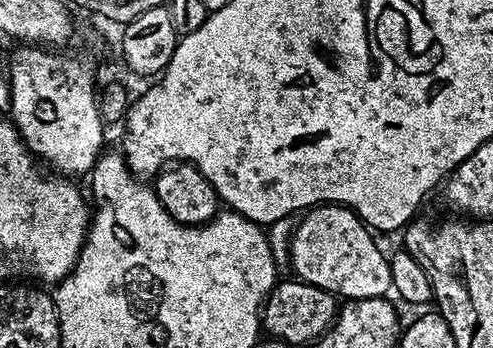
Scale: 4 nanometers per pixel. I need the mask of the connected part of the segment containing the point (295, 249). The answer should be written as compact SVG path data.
M320 204L305 213L299 224L293 229L290 238L289 267L294 267L293 275L299 280L308 282L312 286L320 286L324 290L333 292L335 297L346 300L359 300L360 298L376 298L386 296L391 291L392 274L387 253L378 249L373 240L371 229L363 224L358 215L340 204Z

